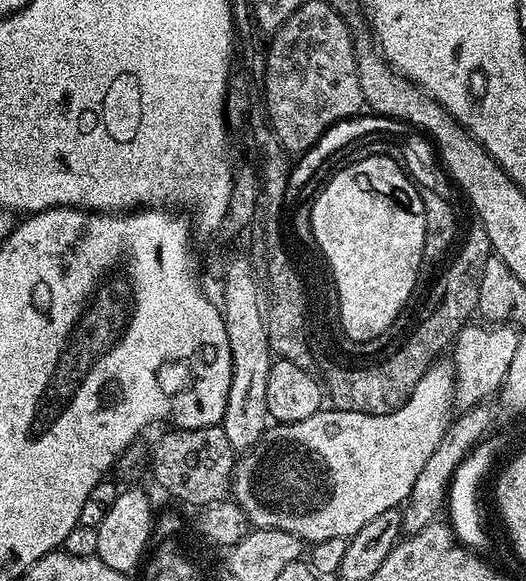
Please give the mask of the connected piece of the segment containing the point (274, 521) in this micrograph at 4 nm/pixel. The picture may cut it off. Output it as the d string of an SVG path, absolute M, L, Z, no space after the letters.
M440 363L429 366L407 402L393 412L366 414L321 410L298 422L273 423L264 437L237 459L236 469L232 471L231 495L244 511L249 525L286 530L314 545L326 542L326 538L351 538L370 522L370 518L378 518L382 510L400 508L450 423L448 411L454 408L456 377L451 363Z

